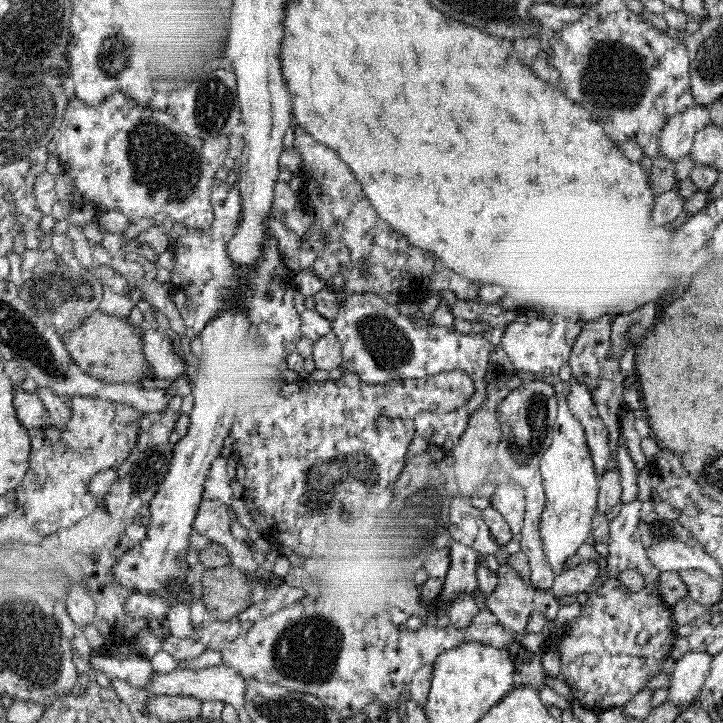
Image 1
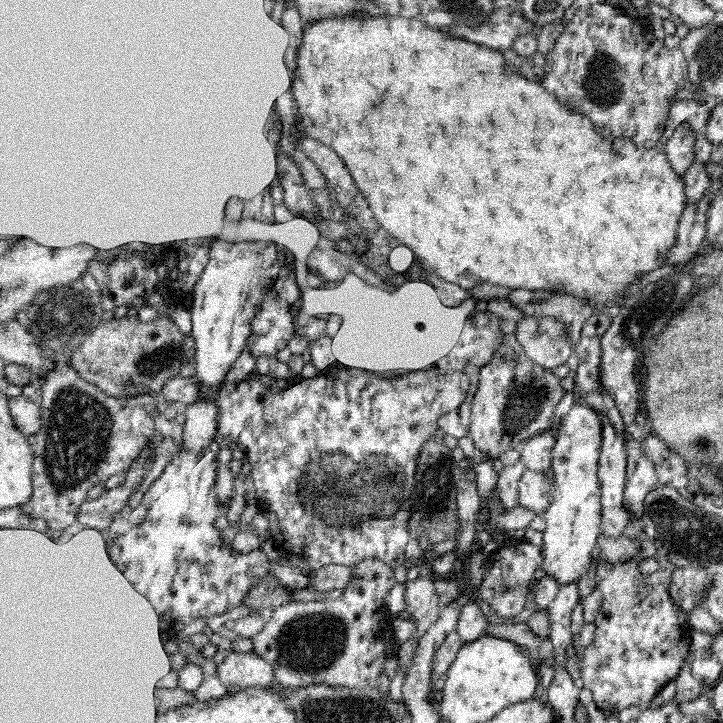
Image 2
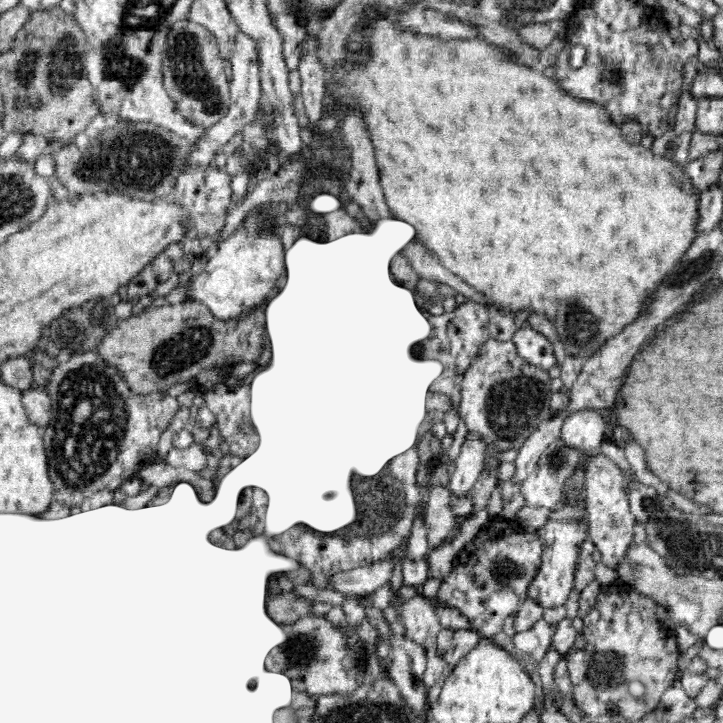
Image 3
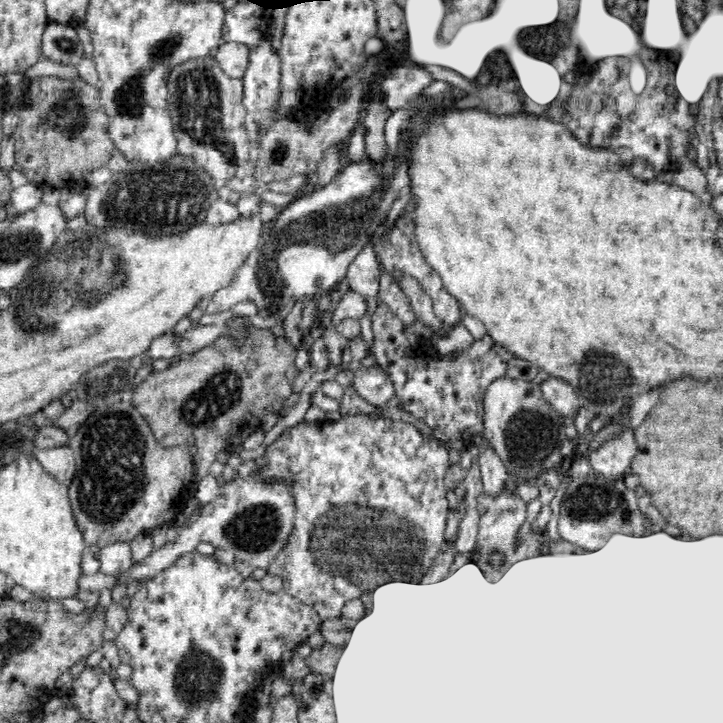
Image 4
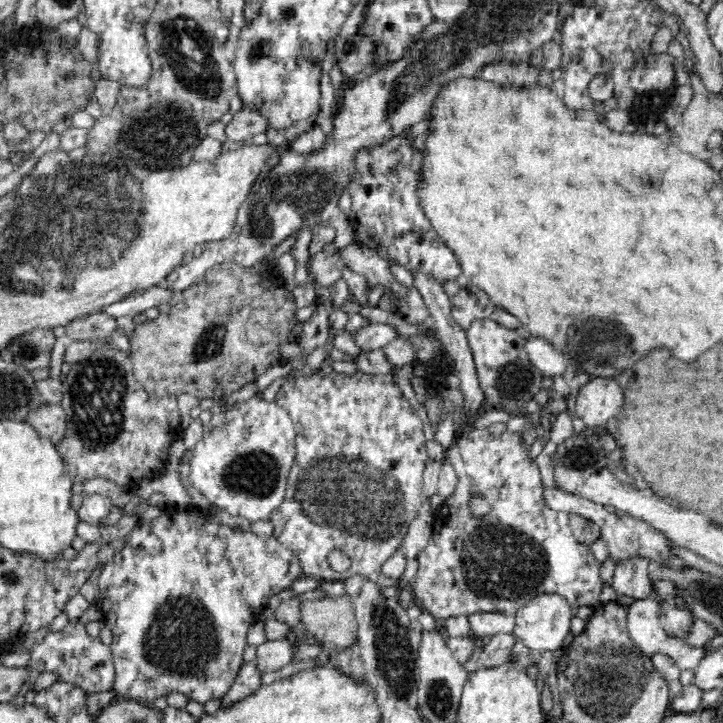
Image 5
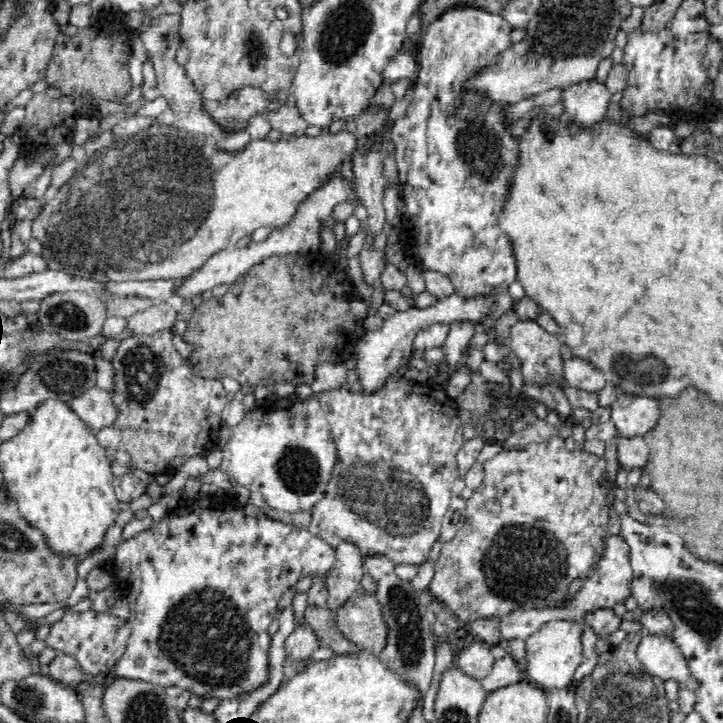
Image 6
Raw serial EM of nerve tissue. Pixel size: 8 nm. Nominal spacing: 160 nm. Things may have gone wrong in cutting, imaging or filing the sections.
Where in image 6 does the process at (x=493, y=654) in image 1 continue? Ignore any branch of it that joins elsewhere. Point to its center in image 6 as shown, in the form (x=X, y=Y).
(x=513, y=721)

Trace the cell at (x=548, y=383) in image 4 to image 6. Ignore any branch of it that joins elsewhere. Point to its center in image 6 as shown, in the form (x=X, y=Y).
(x=580, y=375)

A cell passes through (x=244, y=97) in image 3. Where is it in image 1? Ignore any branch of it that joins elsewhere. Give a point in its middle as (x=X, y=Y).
(x=132, y=161)

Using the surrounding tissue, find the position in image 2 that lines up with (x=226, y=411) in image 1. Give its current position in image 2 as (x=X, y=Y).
(x=216, y=418)

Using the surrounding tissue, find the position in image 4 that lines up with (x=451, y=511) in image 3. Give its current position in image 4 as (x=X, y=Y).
(x=471, y=557)

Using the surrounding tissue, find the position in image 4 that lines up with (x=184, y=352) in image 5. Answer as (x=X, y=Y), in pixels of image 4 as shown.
(x=202, y=403)

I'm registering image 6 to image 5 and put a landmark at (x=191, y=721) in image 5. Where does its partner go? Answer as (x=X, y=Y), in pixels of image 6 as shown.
(x=202, y=707)

